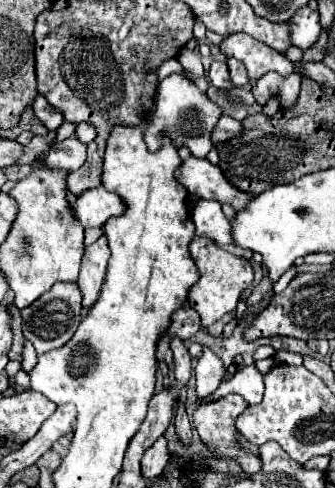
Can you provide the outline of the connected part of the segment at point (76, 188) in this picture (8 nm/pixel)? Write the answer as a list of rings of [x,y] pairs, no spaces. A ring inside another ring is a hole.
[[[91,141],[87,145],[87,159],[85,159],[83,167],[79,171],[73,171],[67,175],[69,191],[73,195],[81,195],[83,191],[87,191],[91,187],[101,185],[101,167],[103,167],[103,161],[97,153],[97,145],[95,145],[95,141]]]

